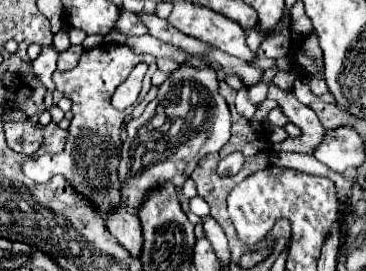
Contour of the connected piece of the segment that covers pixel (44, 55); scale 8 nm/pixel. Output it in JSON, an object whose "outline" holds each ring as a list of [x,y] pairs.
{"outline":[[[42,46],[42,52],[36,60],[32,60],[32,72],[36,74],[36,78],[48,88],[54,90],[54,82],[52,82],[52,72],[56,70],[56,58],[58,50],[54,46]]]}

